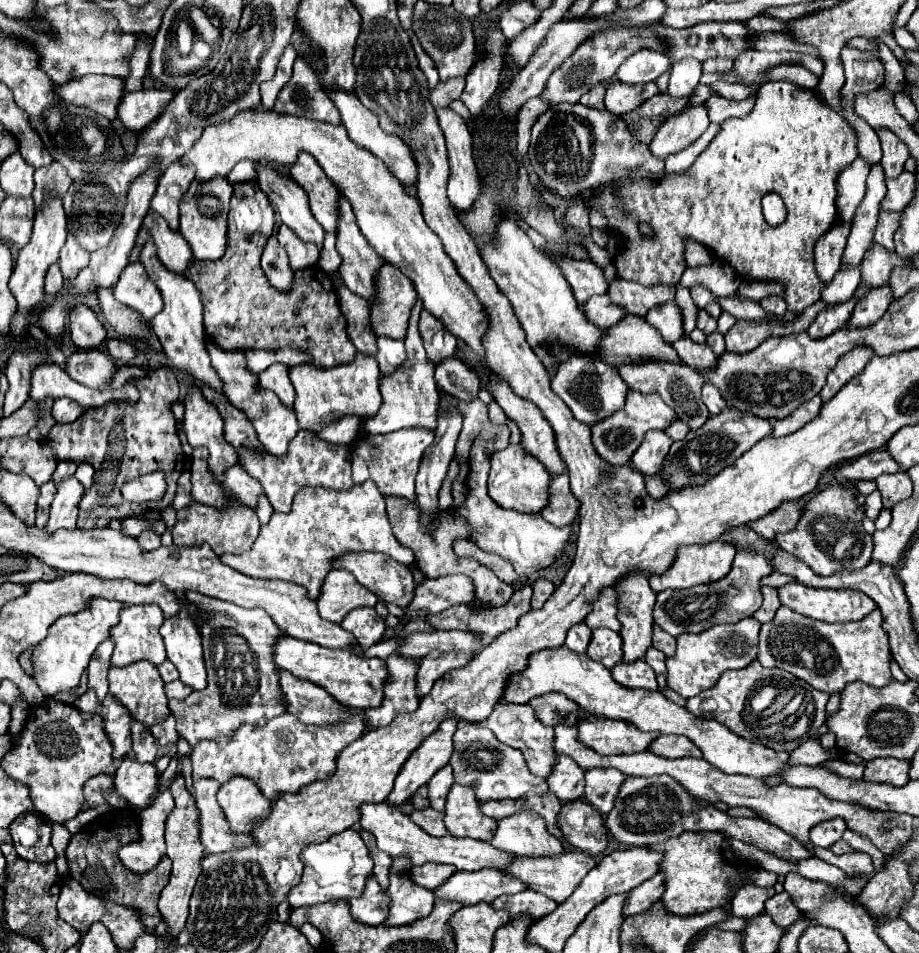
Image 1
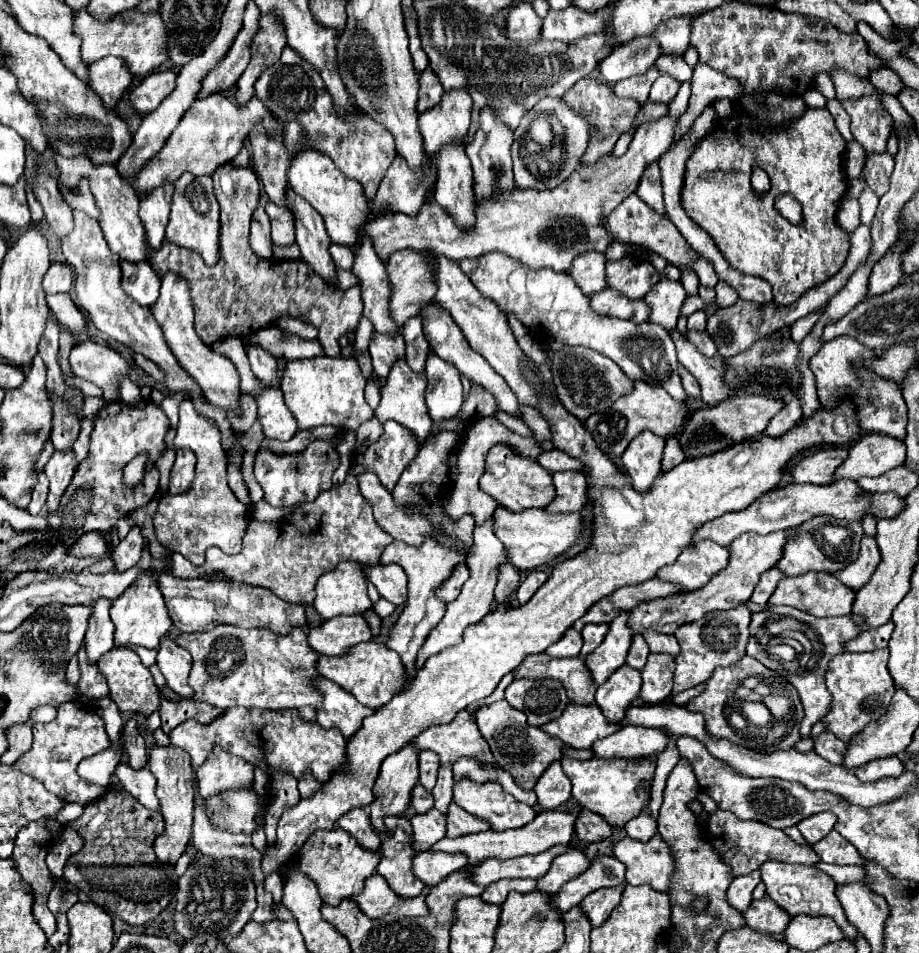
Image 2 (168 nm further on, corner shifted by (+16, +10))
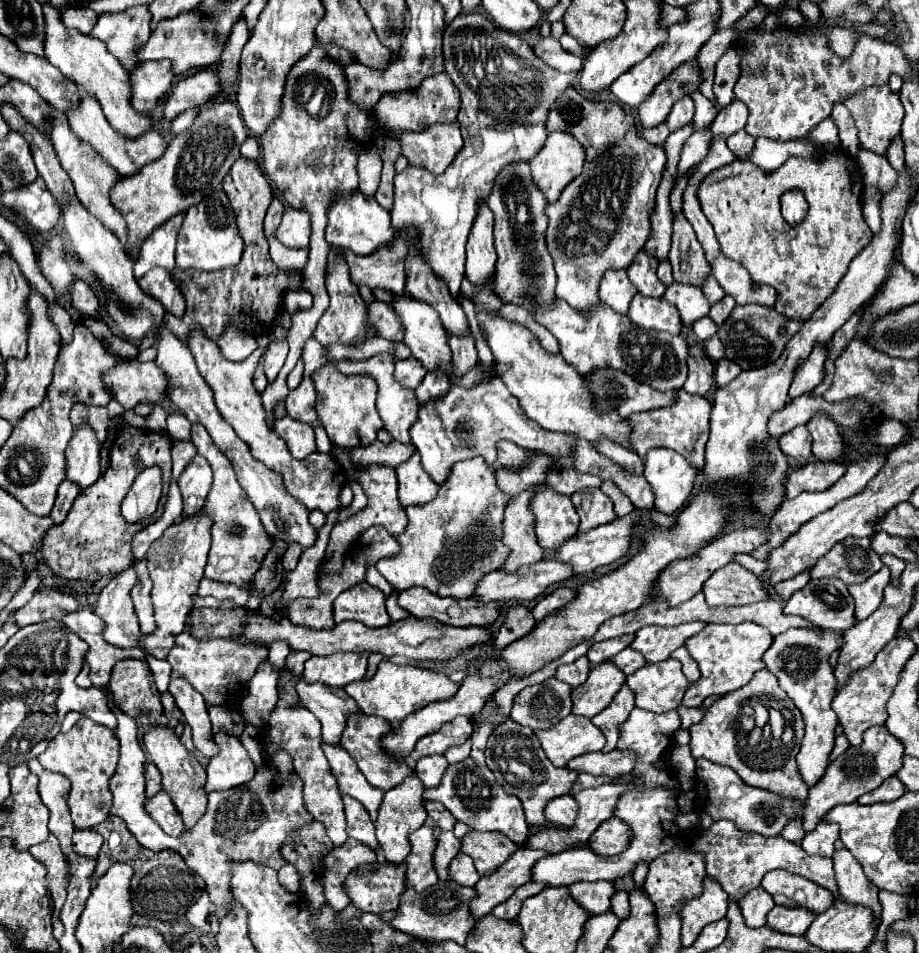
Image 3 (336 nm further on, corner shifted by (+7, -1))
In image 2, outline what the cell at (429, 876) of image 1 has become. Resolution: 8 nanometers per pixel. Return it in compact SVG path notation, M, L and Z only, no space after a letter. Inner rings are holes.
M422 852L414 858L414 874L428 886L436 886L444 880L444 876L452 874L456 868L468 864L466 854L462 852Z

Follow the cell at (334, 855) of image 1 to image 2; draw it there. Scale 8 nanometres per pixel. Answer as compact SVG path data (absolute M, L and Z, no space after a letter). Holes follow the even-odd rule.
M342 828L320 830L320 832L312 834L306 840L306 844L302 846L300 854L306 860L306 862L300 862L300 868L304 868L304 872L308 872L308 876L312 876L316 880L322 902L330 904L330 906L338 906L344 898L354 898L364 888L364 882L376 874L376 866L382 858L380 850L372 852L372 850L362 848Z

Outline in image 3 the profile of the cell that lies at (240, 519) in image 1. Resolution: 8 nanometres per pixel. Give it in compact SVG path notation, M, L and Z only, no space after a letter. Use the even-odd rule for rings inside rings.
M193 423L191 443L197 447L197 453L209 461L209 465L213 469L213 485L205 499L203 509L199 511L199 513L207 513L209 519L213 521L213 527L211 527L213 545L211 545L209 559L205 565L205 577L217 579L217 581L231 581L239 587L247 585L253 579L255 571L259 569L261 559L271 549L271 541L269 541L265 529L261 527L259 515L253 509L251 501L247 499L243 487L237 483L233 465L221 453L221 449L217 449L217 445L211 441L209 433L205 431L205 427L201 427L201 423Z

